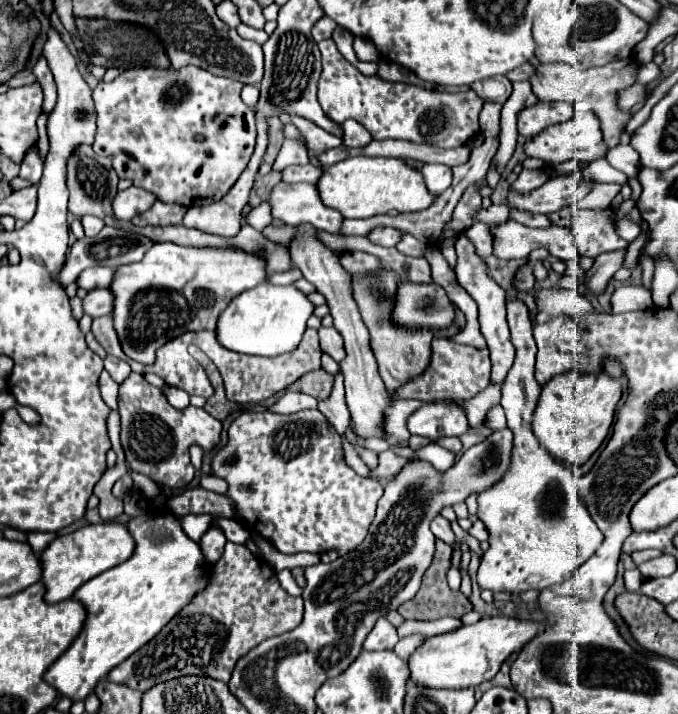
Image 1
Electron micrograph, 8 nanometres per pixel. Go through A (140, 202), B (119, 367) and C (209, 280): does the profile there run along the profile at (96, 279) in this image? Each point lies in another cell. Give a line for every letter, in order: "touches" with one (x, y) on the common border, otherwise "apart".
A: apart
B: apart
C: touches (114, 278)

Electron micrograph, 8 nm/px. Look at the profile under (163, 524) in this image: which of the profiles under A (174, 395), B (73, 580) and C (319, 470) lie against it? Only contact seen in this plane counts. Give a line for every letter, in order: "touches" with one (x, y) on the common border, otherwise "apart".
A: apart
B: touches (117, 564)
C: touches (171, 511)

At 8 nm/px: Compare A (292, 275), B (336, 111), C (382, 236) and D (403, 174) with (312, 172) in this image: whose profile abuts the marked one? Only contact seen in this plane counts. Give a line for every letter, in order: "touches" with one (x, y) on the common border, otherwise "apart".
A: apart
B: apart
C: apart
D: touches (321, 176)

